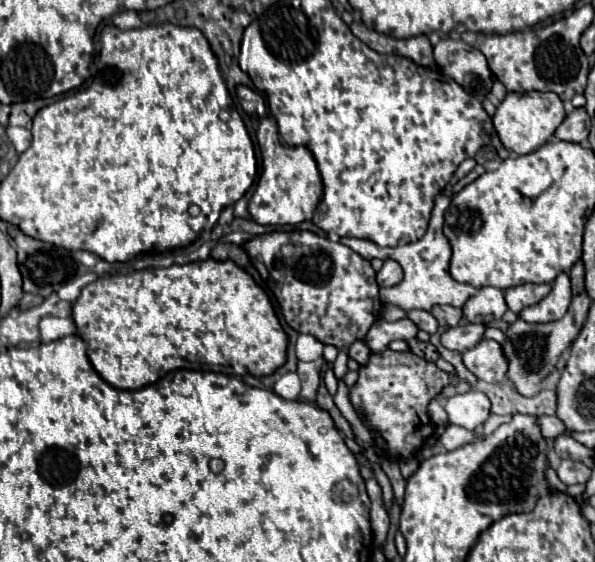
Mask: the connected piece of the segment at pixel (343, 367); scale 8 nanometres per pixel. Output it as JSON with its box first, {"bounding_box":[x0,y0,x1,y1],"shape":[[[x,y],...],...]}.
{"bounding_box":[333,349,349,379],"shape":[[[341,349],[341,351],[339,351],[339,355],[337,355],[337,359],[335,359],[335,369],[333,369],[337,379],[343,379],[343,375],[347,373],[347,359],[349,359],[347,351],[345,351],[345,349]]]}

